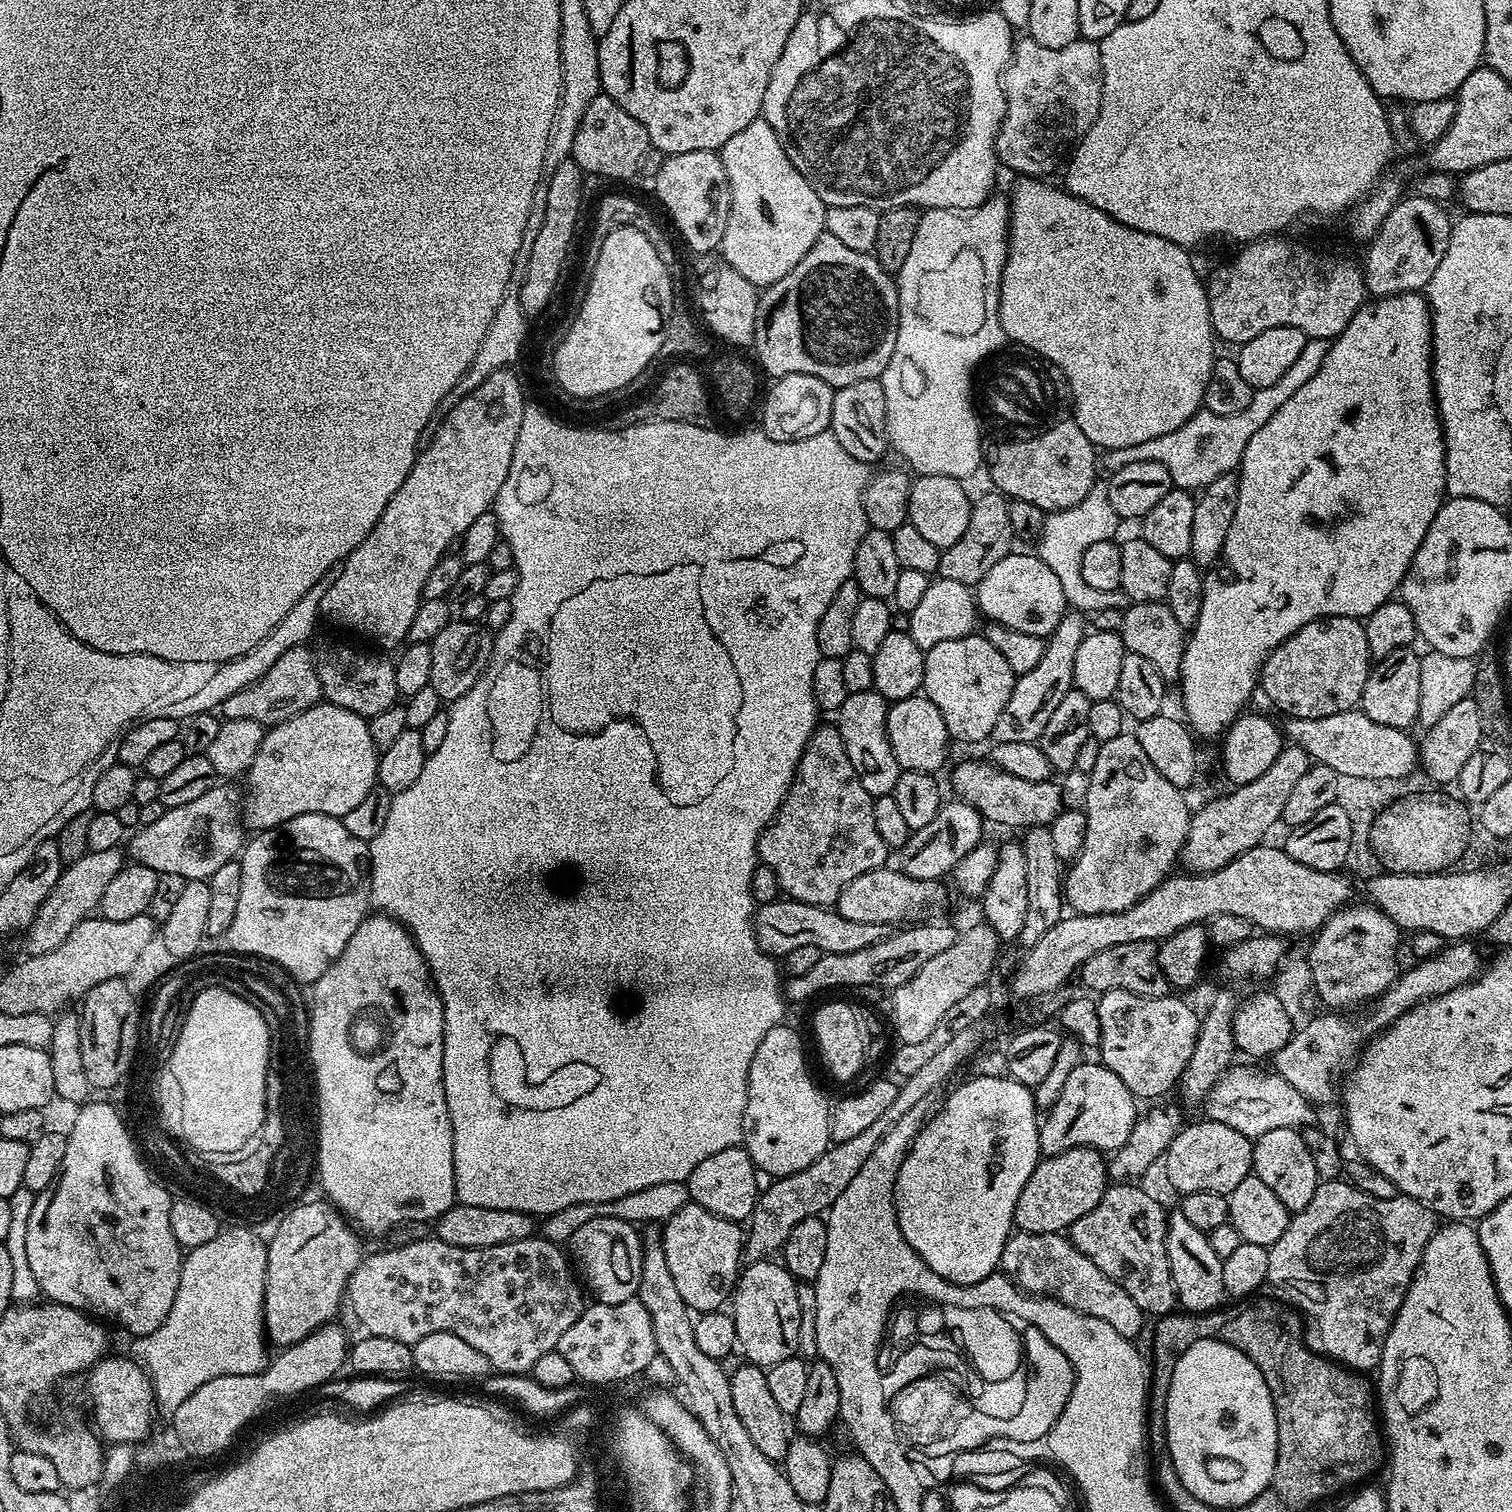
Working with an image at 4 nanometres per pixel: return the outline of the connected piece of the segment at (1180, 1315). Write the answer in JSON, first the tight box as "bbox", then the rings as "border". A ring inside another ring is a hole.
{"bbox":[1146,1309,1229,1430],"border":[[[1223,1309],[1214,1312],[1185,1312],[1178,1310],[1159,1317],[1153,1324],[1152,1360],[1150,1356],[1149,1398],[1146,1409],[1146,1428],[1160,1428],[1165,1430],[1166,1394],[1169,1393],[1170,1378],[1177,1358],[1190,1348],[1195,1342],[1215,1339],[1225,1328],[1229,1320],[1229,1313]]]}

